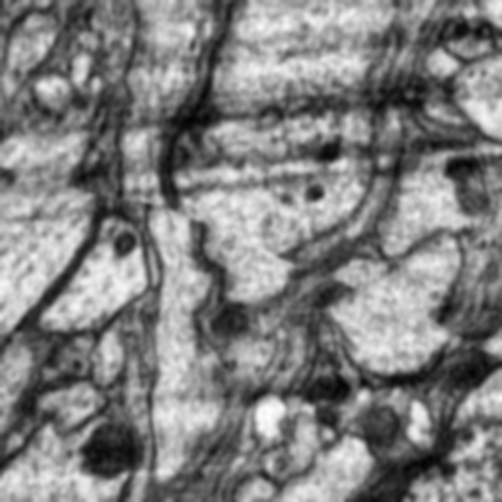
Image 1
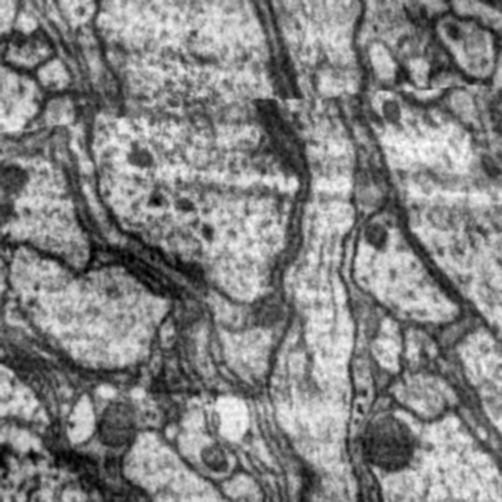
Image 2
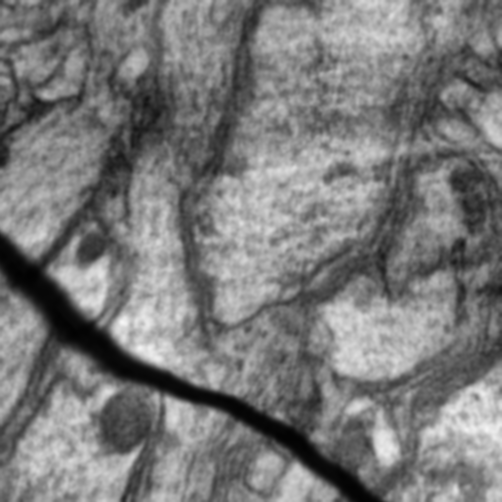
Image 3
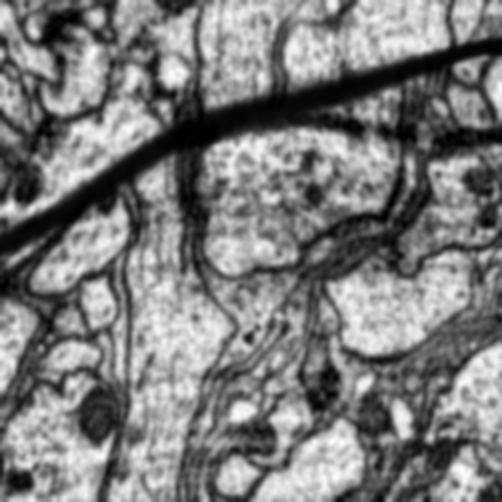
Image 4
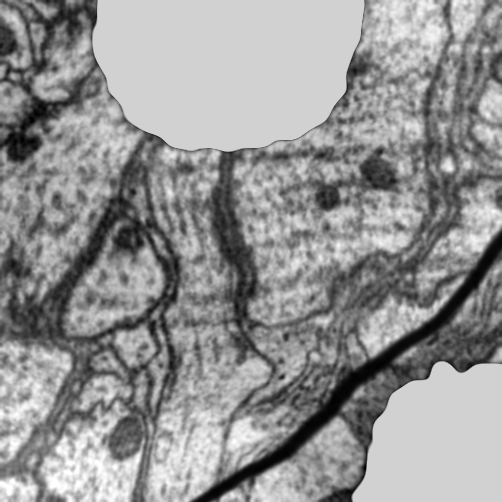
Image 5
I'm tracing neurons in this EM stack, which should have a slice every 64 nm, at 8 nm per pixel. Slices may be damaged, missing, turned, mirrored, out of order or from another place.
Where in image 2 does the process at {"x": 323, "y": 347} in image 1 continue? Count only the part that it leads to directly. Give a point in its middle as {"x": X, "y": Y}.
{"x": 167, "y": 337}

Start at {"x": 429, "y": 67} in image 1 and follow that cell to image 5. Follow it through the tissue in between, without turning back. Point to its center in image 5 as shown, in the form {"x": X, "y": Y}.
{"x": 497, "y": 101}

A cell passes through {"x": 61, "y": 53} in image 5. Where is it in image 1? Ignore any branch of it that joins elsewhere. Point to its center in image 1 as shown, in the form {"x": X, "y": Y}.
{"x": 54, "y": 94}

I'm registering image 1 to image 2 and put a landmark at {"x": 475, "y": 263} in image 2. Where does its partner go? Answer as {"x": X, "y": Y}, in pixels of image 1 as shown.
{"x": 26, "y": 269}

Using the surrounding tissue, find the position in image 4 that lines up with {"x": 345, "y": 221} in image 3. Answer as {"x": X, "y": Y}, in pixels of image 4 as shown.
{"x": 346, "y": 183}

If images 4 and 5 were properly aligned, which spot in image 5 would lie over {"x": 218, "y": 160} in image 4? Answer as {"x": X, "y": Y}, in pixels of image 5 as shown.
{"x": 237, "y": 205}

